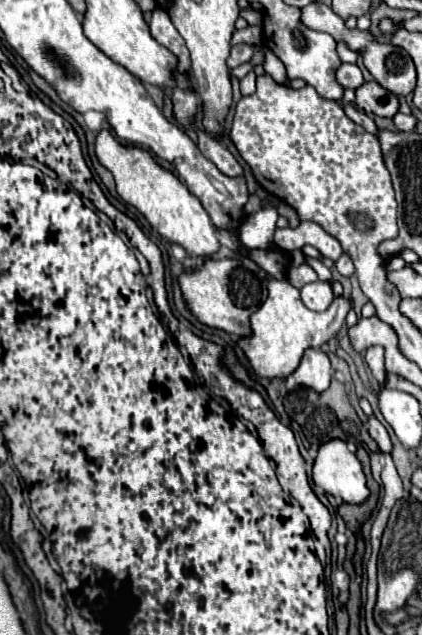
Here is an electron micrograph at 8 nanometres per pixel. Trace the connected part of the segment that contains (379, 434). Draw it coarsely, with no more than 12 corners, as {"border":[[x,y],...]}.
{"border":[[369,419],[369,435],[377,441],[381,453],[393,451],[387,429]]}

